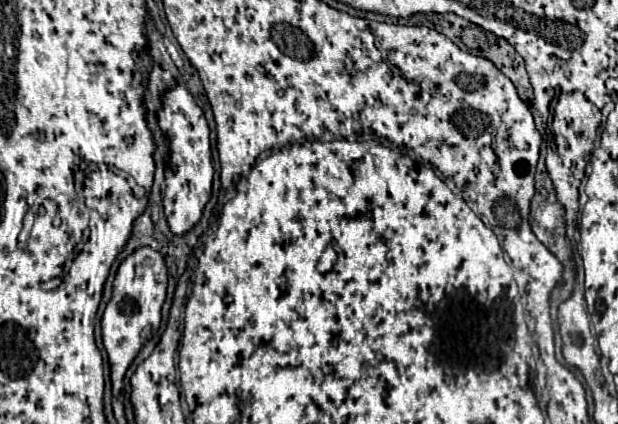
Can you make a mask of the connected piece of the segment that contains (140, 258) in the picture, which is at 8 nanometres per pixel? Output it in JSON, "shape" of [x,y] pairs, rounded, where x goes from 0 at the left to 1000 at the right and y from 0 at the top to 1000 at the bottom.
{"shape":[[[223,583],[217,587],[217,597],[210,597],[191,630],[188,658],[184,658],[184,677],[181,677],[181,705],[175,710],[168,743],[165,743],[165,809],[168,823],[175,833],[175,851],[178,858],[178,887],[183,920],[188,920],[188,906],[199,906],[201,880],[210,866],[210,856],[217,851],[217,842],[223,837],[223,828],[230,823],[233,804],[259,771],[259,729],[269,700],[269,620],[262,597],[256,597],[246,583]]]}

